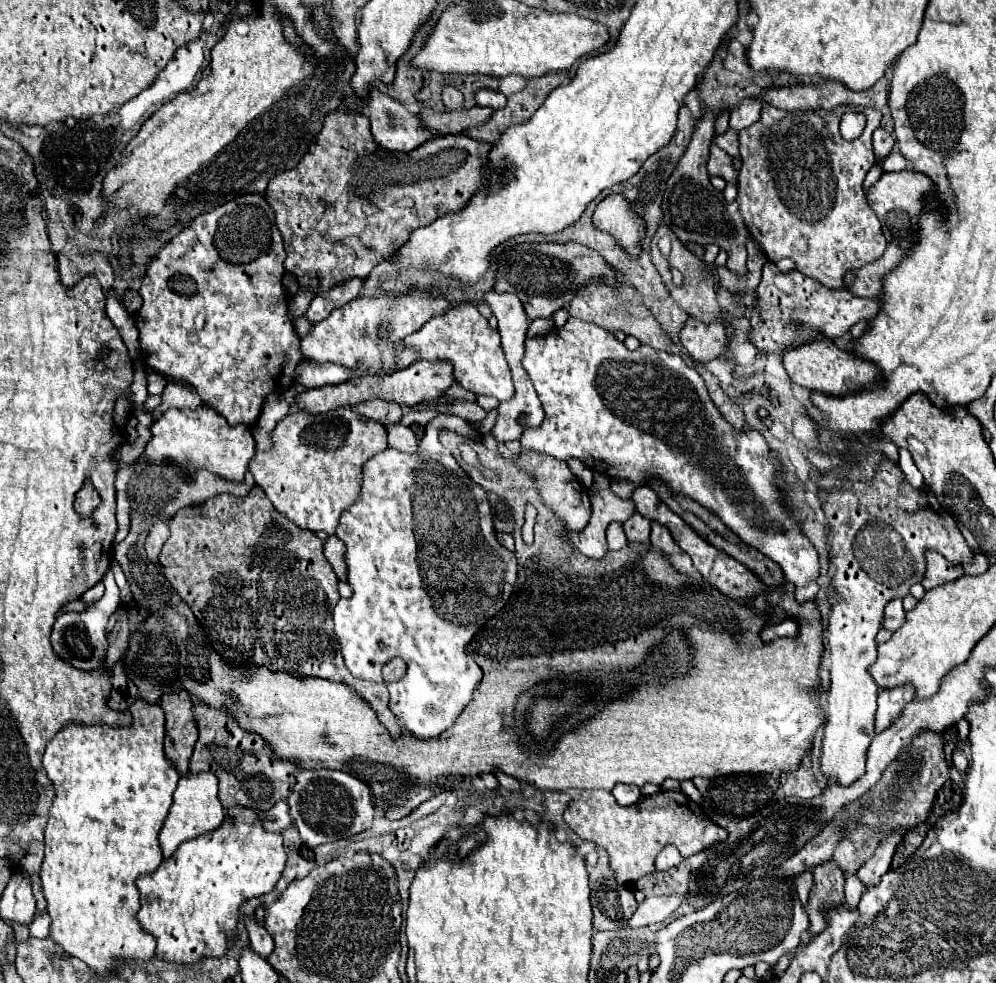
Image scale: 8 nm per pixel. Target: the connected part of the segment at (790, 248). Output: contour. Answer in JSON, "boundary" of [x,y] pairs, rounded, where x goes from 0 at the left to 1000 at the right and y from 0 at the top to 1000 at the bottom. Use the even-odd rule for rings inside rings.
{"boundary":[[[768,107],[764,121],[742,133],[746,170],[742,174],[740,204],[753,239],[764,247],[772,266],[780,268],[790,261],[800,270],[800,276],[820,284],[832,294],[844,294],[844,286],[850,276],[860,276],[866,270],[881,266],[891,253],[885,227],[870,209],[864,192],[870,174],[879,168],[874,137],[883,129],[885,113],[862,109],[862,113],[870,119],[868,133],[862,141],[848,143],[842,135],[842,123],[850,113],[860,113],[860,109],[848,111],[848,107],[844,107],[830,113],[828,125],[828,117],[822,117],[822,113],[786,113],[776,107]]]}

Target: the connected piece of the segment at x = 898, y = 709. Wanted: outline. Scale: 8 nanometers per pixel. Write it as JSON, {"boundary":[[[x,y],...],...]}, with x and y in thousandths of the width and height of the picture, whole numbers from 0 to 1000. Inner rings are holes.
{"boundary":[[[913,697],[885,703],[881,711],[881,725],[879,725],[879,746],[887,746],[893,742],[905,727],[909,717],[917,711],[917,701]]]}

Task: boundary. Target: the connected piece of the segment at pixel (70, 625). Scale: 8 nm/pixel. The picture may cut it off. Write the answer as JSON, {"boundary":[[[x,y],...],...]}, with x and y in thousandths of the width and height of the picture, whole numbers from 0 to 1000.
{"boundary":[[[111,581],[105,583],[103,595],[105,595],[105,605],[97,613],[89,615],[81,624],[63,624],[63,626],[59,626],[57,632],[55,632],[55,636],[53,636],[53,642],[51,642],[53,662],[61,670],[65,670],[69,677],[85,681],[85,683],[101,681],[103,670],[105,670],[105,662],[107,662],[105,636],[107,636],[109,626],[117,620],[117,613],[119,613],[119,597],[115,595],[115,589],[113,589]]]}

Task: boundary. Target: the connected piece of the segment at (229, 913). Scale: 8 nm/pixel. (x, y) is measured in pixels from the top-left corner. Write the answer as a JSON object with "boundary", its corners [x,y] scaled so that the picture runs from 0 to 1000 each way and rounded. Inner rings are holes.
{"boundary":[[[242,821],[226,825],[226,835],[222,843],[216,843],[206,851],[186,856],[178,864],[178,870],[164,876],[156,888],[138,894],[138,902],[142,904],[142,927],[138,929],[138,937],[142,939],[142,945],[146,949],[156,953],[156,974],[178,982],[196,982],[208,974],[220,976],[228,972],[238,955],[238,935],[244,917],[272,908],[284,888],[284,882],[284,854],[282,849],[268,847],[262,841],[260,825]]]}

